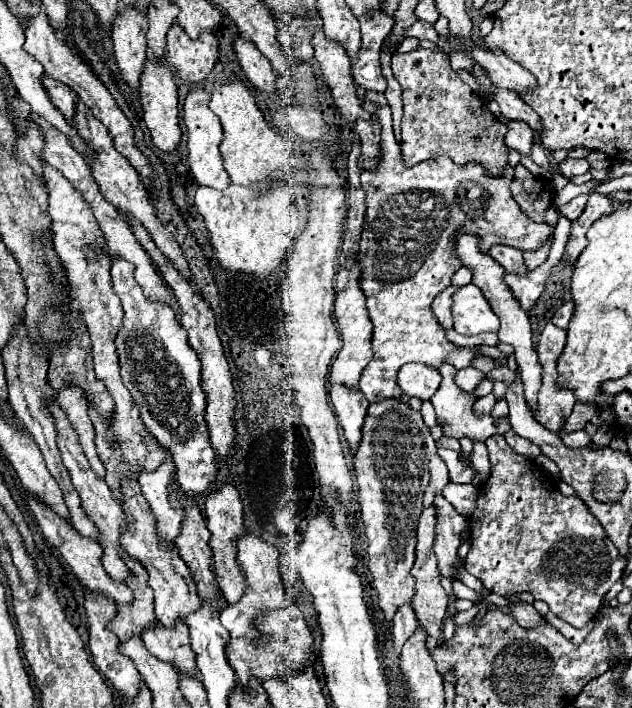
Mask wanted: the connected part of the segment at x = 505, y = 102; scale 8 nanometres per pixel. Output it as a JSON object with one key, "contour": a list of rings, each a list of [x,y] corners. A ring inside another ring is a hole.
{"contour":[[[493,88],[493,94],[489,96],[489,100],[495,100],[499,104],[503,116],[525,122],[535,132],[535,136],[541,136],[543,124],[541,124],[539,116],[533,112],[533,108],[527,108],[527,104],[523,104],[523,100],[519,100],[519,96],[515,92],[511,92],[511,90],[503,92],[501,88]]]}

